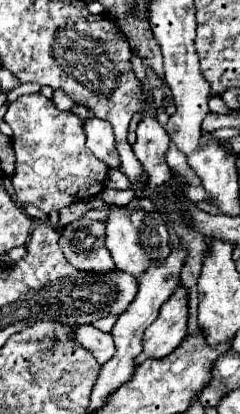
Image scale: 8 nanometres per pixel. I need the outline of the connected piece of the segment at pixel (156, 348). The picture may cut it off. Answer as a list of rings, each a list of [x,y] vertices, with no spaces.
[[[182,284],[174,294],[162,304],[158,318],[144,332],[144,352],[138,356],[138,362],[148,358],[164,358],[176,350],[186,336],[188,324],[188,294]]]

